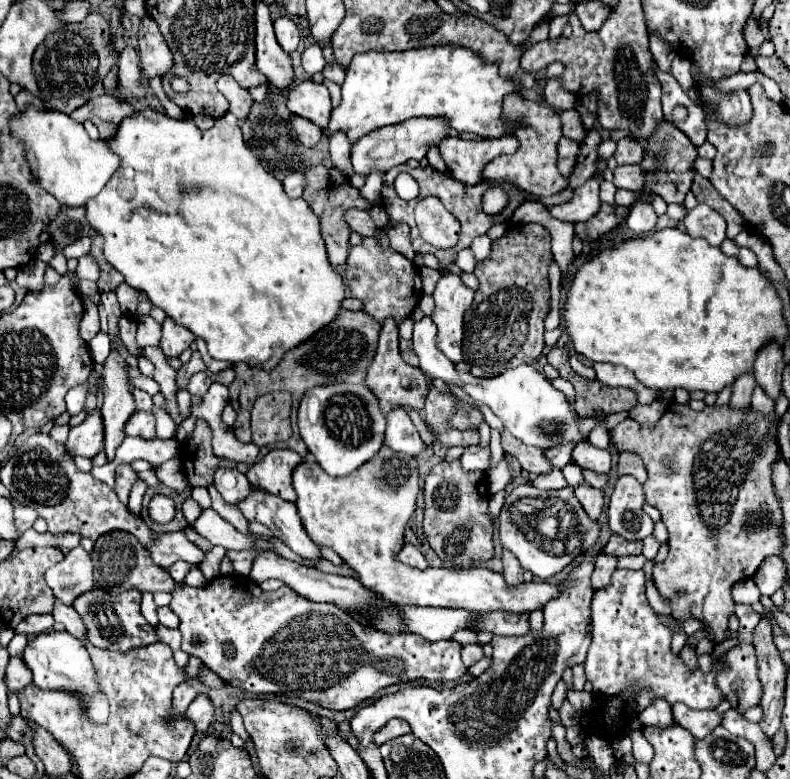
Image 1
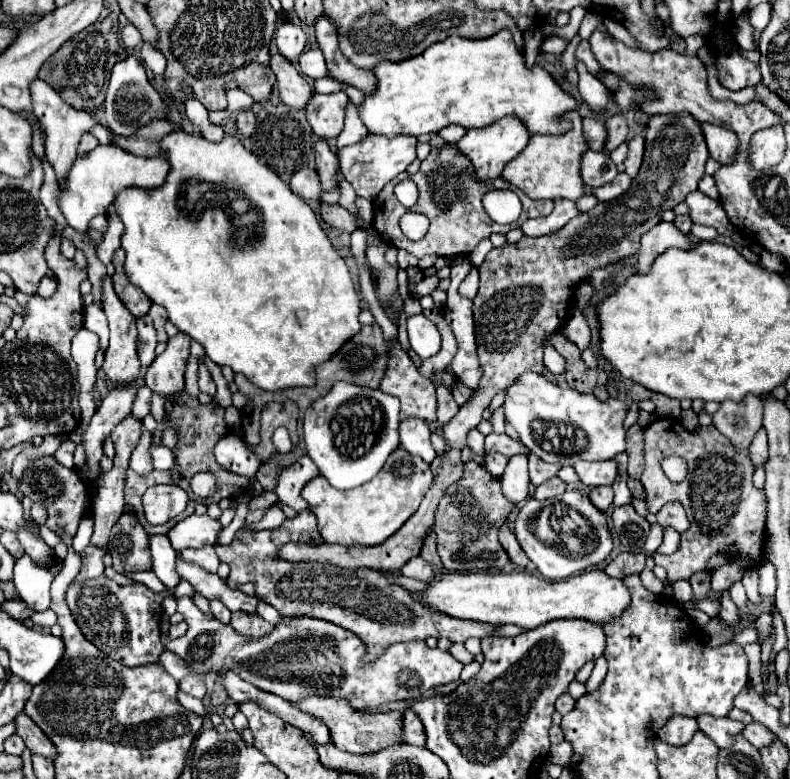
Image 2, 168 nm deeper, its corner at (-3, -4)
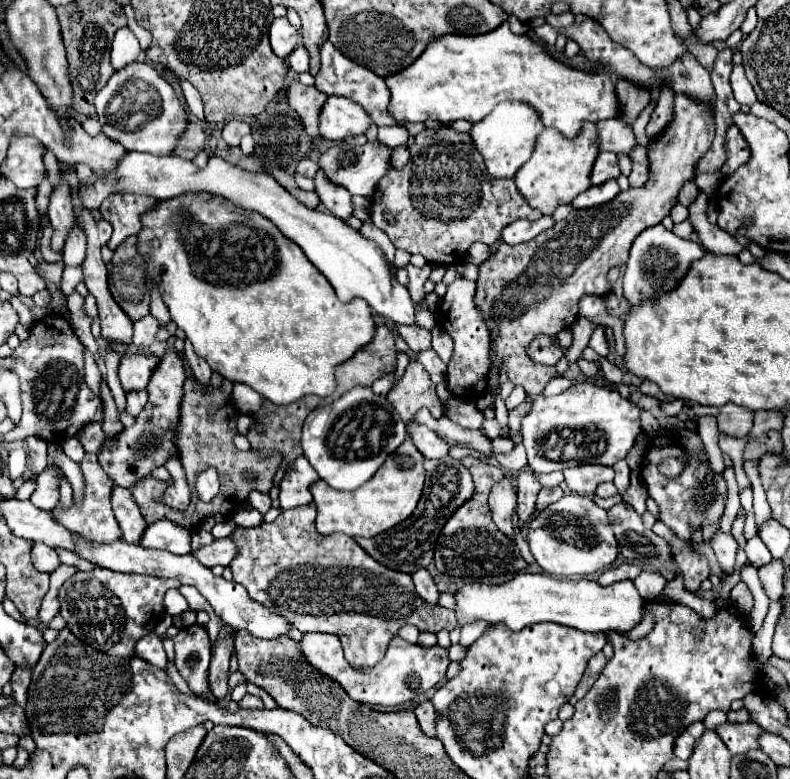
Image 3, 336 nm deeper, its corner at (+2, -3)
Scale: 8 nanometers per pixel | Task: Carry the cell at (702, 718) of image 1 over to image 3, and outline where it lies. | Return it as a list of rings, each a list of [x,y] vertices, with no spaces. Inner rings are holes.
[[[750,721],[750,723],[722,723],[714,731],[726,743],[728,751],[732,751],[732,755],[738,755],[758,747],[758,741],[756,741],[760,733],[758,729],[760,727],[754,721]]]

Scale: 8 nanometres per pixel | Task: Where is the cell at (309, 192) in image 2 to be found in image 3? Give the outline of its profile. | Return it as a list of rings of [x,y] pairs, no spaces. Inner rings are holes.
[[[302,159],[302,161],[298,163],[298,167],[296,167],[296,173],[304,175],[304,177],[310,177],[310,179],[316,175],[316,171],[318,171],[318,163],[314,163],[314,161],[310,161],[310,159]]]

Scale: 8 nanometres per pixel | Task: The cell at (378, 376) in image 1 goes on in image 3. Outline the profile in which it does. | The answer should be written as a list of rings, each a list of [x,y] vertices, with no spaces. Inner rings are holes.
[[[408,363],[404,375],[394,383],[386,399],[396,407],[406,425],[422,407],[428,407],[434,417],[444,415],[444,407],[436,397],[434,383],[420,363]]]

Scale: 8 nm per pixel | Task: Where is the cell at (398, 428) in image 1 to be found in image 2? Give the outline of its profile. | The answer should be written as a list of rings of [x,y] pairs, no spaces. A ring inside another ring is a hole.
[[[407,418],[399,424],[399,434],[401,434],[401,446],[409,454],[421,456],[427,464],[433,462],[433,458],[437,454],[431,444],[431,430],[429,430],[427,422],[423,422],[419,418]]]

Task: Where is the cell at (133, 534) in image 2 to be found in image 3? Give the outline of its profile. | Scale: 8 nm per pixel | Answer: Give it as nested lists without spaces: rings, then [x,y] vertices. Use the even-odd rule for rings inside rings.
[[[114,487],[112,491],[112,509],[116,515],[116,521],[122,529],[122,539],[126,543],[140,543],[142,533],[146,531],[146,521],[136,505],[136,501],[132,499],[128,489],[122,487]]]

